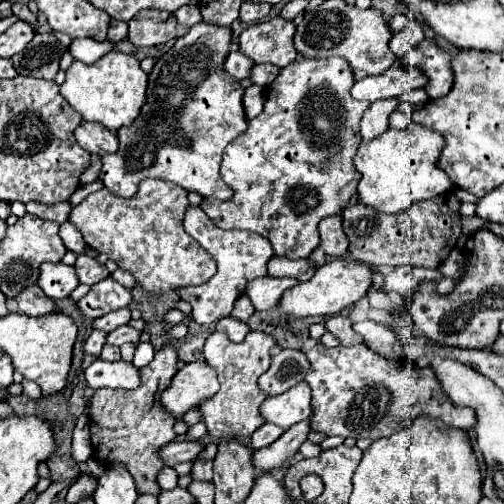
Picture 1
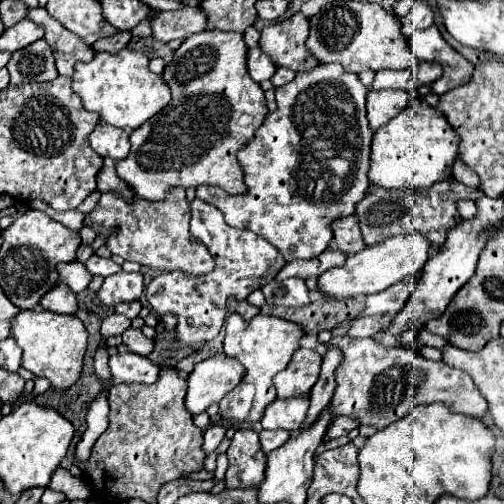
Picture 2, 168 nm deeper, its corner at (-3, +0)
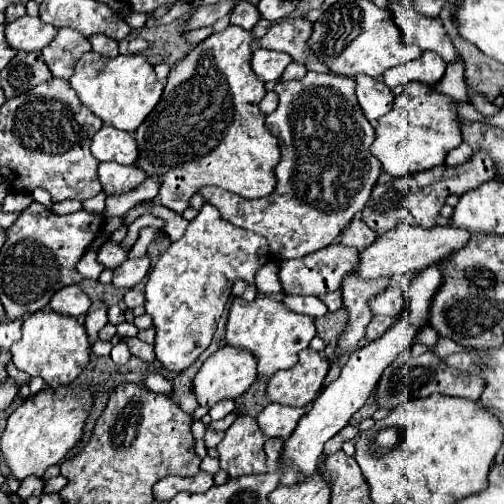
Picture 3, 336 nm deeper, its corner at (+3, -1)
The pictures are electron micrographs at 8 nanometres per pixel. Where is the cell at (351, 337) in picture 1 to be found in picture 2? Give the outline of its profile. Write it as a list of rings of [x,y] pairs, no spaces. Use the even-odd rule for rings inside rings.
[[[363,316],[363,318],[351,320],[347,334],[351,338],[369,338],[369,336],[375,336],[382,328],[382,316]]]

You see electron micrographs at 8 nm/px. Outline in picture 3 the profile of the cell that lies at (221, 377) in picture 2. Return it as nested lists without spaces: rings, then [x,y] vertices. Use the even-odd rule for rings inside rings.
[[[225,345],[203,363],[199,373],[195,375],[193,391],[199,399],[199,405],[213,407],[215,403],[219,403],[223,399],[237,399],[253,385],[255,379],[257,379],[257,357],[253,357],[251,351],[247,351],[247,349]]]

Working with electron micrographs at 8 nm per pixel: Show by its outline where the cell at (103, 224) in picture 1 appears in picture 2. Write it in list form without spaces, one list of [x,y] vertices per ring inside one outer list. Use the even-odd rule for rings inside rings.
[[[171,188],[159,202],[135,198],[127,202],[117,192],[103,192],[93,212],[85,216],[85,226],[93,228],[97,236],[105,238],[105,246],[111,254],[119,254],[123,260],[139,262],[159,272],[179,270],[183,274],[209,274],[213,272],[215,260],[207,246],[197,242],[189,232],[189,204],[183,188]]]

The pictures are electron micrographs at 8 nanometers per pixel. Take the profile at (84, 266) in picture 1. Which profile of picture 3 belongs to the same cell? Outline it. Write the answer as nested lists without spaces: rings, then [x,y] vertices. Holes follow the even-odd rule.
[[[105,243],[99,251],[99,261],[107,269],[117,269],[125,259],[127,259],[127,249],[123,249],[121,243]]]

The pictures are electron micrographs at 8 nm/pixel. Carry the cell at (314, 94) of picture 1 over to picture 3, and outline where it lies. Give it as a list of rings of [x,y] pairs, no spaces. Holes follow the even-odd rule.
[[[309,71],[309,75],[305,75],[305,79],[299,81],[277,81],[275,93],[279,95],[279,107],[265,119],[267,129],[281,143],[281,161],[277,165],[277,187],[273,195],[250,200],[228,191],[230,197],[225,197],[225,193],[219,193],[217,186],[205,186],[199,193],[205,197],[207,203],[219,209],[225,221],[263,235],[269,243],[271,253],[277,259],[293,259],[323,249],[341,235],[347,223],[359,211],[363,211],[365,203],[369,201],[371,189],[381,173],[381,163],[377,161],[377,157],[371,155],[369,147],[375,141],[375,129],[369,125],[357,103],[353,79],[333,73]],[[335,131],[343,131],[343,143],[325,143],[327,133]]]

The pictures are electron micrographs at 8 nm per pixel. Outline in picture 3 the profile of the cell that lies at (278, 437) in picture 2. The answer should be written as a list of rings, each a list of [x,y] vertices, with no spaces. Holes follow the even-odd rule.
[[[267,439],[265,441],[265,453],[267,453],[267,465],[273,471],[277,467],[277,459],[281,457],[283,441],[281,439]]]

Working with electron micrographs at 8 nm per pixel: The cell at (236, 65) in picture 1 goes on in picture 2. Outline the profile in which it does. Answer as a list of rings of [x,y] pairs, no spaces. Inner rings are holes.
[[[257,46],[255,48],[249,48],[249,52],[247,52],[247,70],[249,76],[255,82],[269,80],[271,74],[275,72],[275,68],[277,66],[271,62],[271,58],[267,54],[263,54]]]

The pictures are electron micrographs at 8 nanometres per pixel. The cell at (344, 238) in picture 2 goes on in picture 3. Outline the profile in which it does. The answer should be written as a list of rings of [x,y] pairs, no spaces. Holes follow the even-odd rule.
[[[357,215],[349,225],[347,229],[343,231],[341,235],[341,243],[343,245],[349,245],[349,247],[355,247],[359,251],[367,249],[373,241],[377,239],[377,233],[365,225],[365,221],[361,219],[361,215]]]

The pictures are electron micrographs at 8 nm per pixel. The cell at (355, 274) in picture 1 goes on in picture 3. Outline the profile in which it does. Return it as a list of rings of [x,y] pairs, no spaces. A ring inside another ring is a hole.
[[[399,223],[393,231],[383,233],[371,247],[361,251],[361,263],[357,265],[355,271],[363,279],[395,277],[395,275],[405,275],[407,271],[421,271],[421,269],[453,255],[455,251],[465,247],[467,241],[469,241],[469,231],[465,231],[463,227],[457,227],[453,223],[435,225],[431,229],[411,225],[411,223]]]

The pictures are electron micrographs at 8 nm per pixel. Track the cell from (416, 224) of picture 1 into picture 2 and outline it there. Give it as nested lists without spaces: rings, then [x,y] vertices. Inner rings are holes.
[[[455,178],[431,186],[431,190],[379,190],[369,188],[365,198],[355,206],[355,216],[359,218],[359,228],[367,246],[385,242],[391,236],[419,232],[431,246],[443,246],[447,232],[457,226],[457,202],[459,200],[477,200],[483,192],[479,188],[467,188]]]

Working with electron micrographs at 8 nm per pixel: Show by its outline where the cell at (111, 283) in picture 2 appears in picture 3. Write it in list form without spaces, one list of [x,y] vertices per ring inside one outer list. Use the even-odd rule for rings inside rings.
[[[149,255],[135,257],[135,259],[127,259],[121,267],[115,269],[113,285],[115,287],[131,289],[131,287],[139,285],[145,279],[145,275],[149,273],[149,267],[151,267],[151,257]]]

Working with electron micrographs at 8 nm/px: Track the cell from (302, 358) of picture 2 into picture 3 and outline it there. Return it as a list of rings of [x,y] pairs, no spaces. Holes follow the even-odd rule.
[[[307,347],[301,351],[297,365],[281,369],[267,379],[267,397],[273,403],[307,407],[319,395],[327,371],[329,361],[325,355]]]

